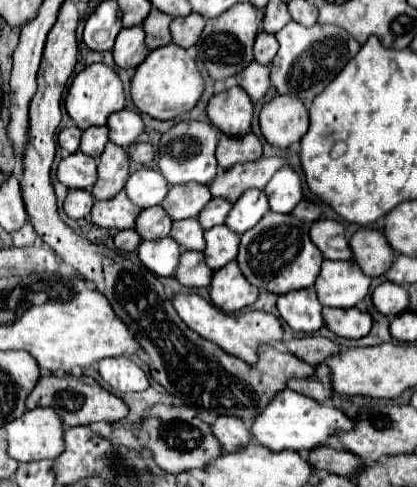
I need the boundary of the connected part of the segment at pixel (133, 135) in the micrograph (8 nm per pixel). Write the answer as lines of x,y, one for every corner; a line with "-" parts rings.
119,110
109,116
107,128
109,128
109,140
113,144
129,148
143,132
143,120
133,110

